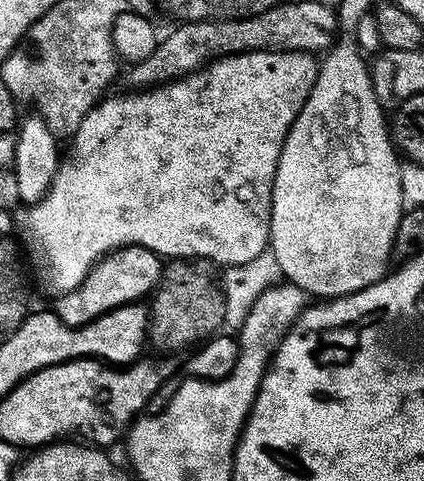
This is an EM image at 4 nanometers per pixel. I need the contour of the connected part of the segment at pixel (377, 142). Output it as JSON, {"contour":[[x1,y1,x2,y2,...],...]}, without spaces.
{"contour":[[341,38,324,53,323,59,319,64,315,86,311,86,311,94,307,98,307,102,303,102,303,106,283,142,283,150,279,154,277,173,273,183,273,206,269,210,269,248,275,254,275,262,279,262,282,277,288,283,302,288,310,297,317,296,313,298,349,296,352,292,363,290,387,275,387,269,390,267,390,265,388,266,389,256,394,255,395,230,399,230,404,196,402,192,403,164,394,145,390,125,387,123,386,109,373,89,373,83,369,77,370,65,367,63,366,57,352,39]]}

